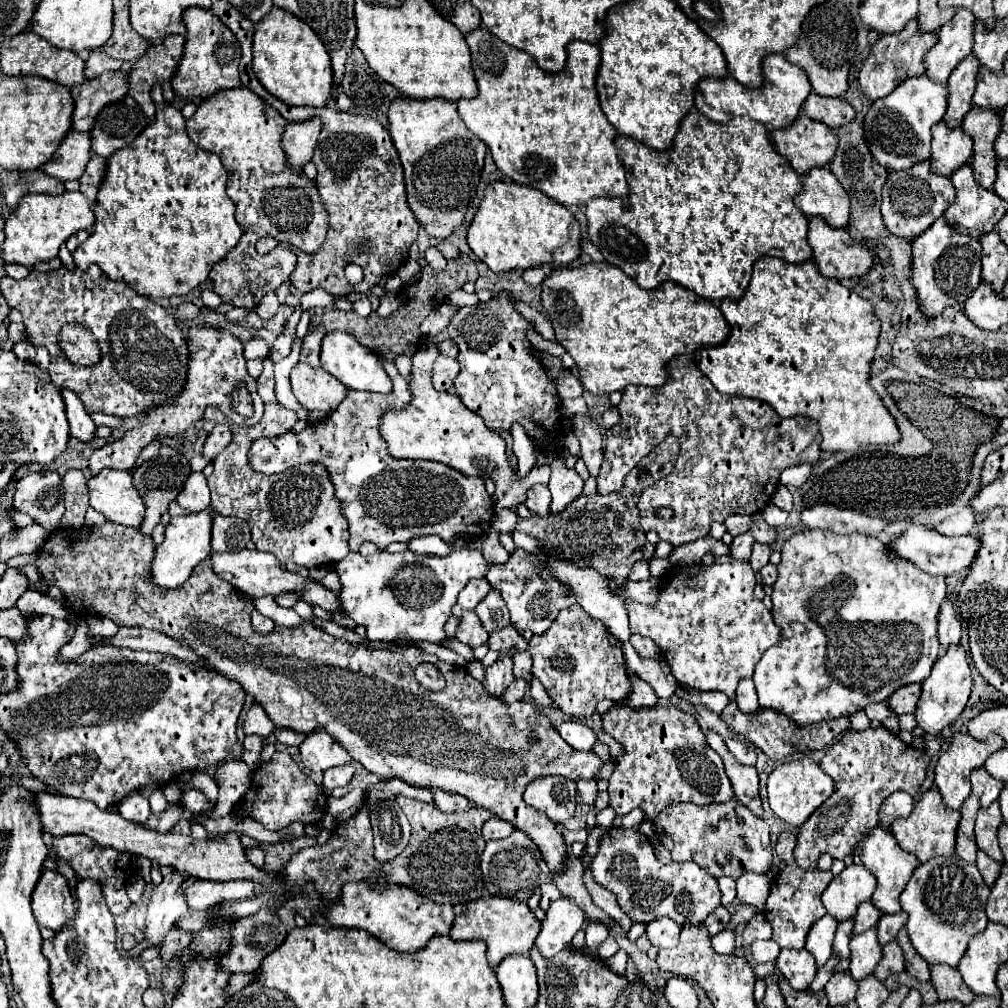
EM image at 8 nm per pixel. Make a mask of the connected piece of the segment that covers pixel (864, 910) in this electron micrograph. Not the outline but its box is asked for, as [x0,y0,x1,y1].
[853,902,881,934]

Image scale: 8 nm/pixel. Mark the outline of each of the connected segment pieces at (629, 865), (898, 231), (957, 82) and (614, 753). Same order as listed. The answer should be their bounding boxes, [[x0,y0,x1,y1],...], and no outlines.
[[591,828,721,926],[881,160,955,240],[943,54,979,128],[597,731,624,760]]

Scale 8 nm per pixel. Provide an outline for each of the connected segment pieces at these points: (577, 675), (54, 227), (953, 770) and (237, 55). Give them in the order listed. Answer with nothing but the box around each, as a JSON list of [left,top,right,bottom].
[[529,604,629,720],[3,192,95,266],[935,732,1005,810],[171,8,241,98]]

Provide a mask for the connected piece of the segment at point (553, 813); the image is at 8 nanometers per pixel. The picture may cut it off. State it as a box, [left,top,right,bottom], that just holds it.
[525,776,575,824]

